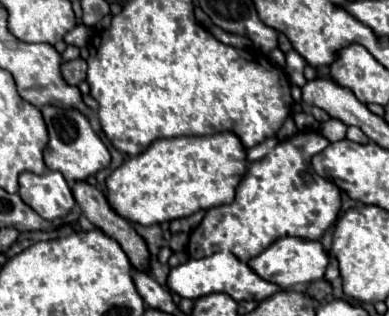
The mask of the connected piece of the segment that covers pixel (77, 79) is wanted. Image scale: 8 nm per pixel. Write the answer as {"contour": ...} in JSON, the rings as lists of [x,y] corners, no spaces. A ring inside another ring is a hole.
{"contour":[[[79,57],[73,61],[63,61],[61,63],[61,75],[69,85],[79,85],[87,77],[87,63]]]}

